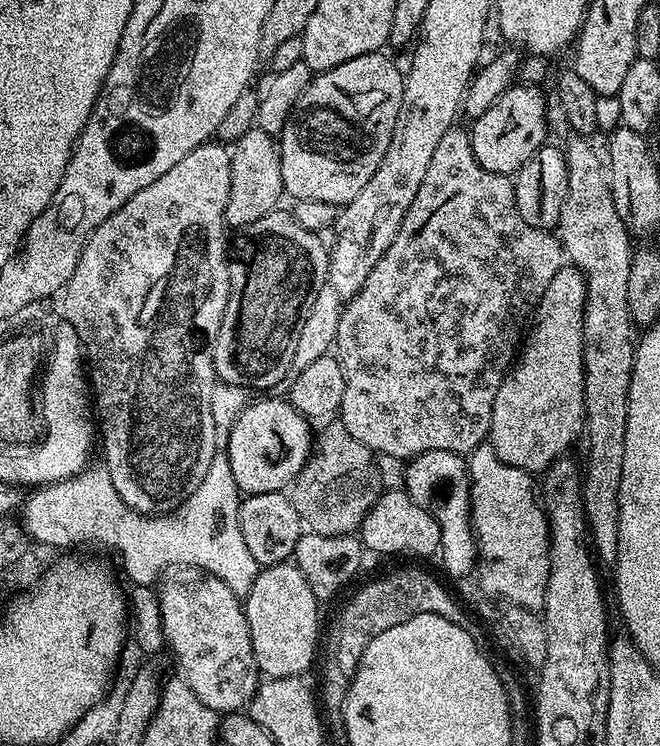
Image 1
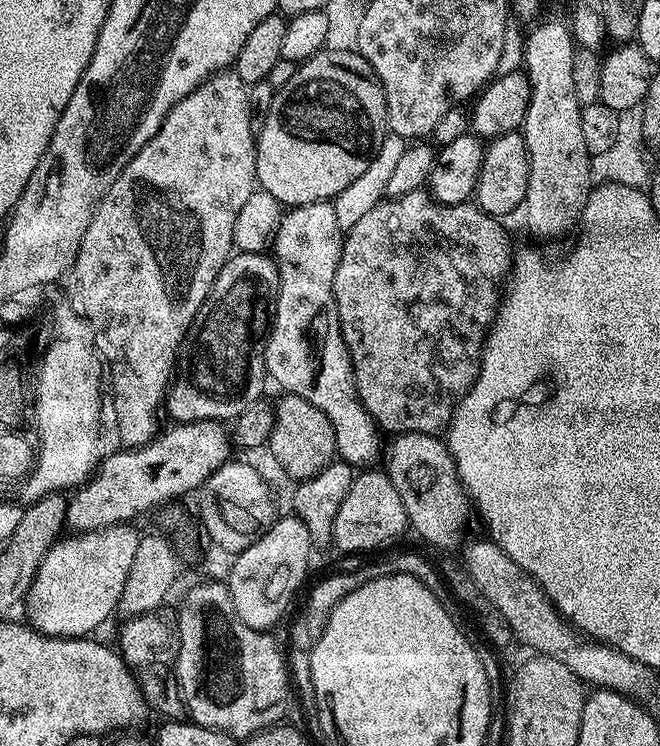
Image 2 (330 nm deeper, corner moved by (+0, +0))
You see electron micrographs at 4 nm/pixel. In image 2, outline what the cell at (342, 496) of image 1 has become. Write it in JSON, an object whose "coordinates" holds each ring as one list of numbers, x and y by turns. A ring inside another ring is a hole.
{"coordinates":[[291,394,281,395,280,401,275,401,276,417,274,430,270,434,266,448,289,474,293,482,308,480,316,476,327,464,337,459,336,435,334,426,318,406,310,406,306,398]]}

